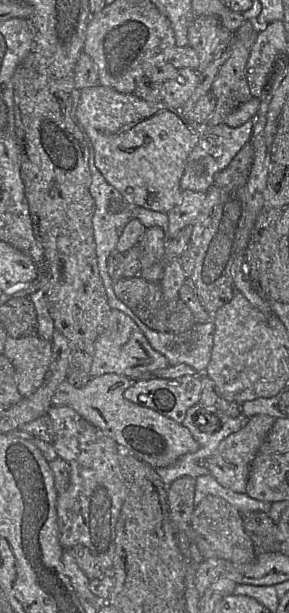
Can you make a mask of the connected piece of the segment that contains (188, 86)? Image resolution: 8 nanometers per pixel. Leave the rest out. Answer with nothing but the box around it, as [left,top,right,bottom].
[162,68,199,108]

